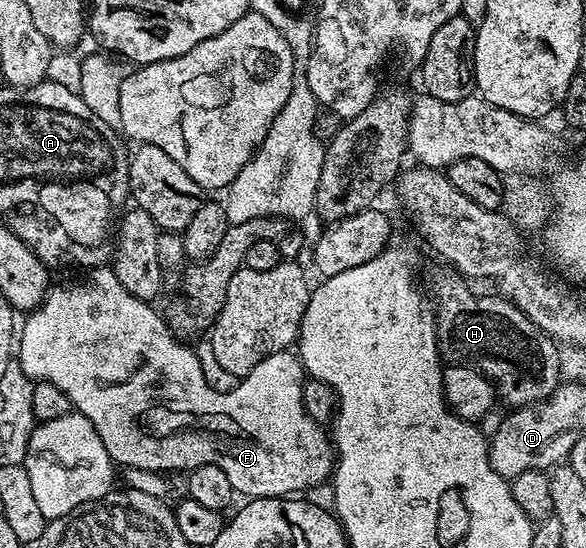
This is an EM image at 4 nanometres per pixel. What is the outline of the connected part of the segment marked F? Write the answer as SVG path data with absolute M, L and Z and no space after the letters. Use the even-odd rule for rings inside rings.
M111 267L93 268L85 276L88 277L78 281L77 284L64 284L61 288L49 287L48 295L44 297L44 301L23 317L24 329L21 332L19 329L18 332L18 359L22 370L33 382L45 380L54 386L58 386L58 390L62 390L62 394L66 394L70 398L73 409L94 424L98 437L101 438L102 445L109 452L112 461L124 468L137 468L138 470L150 470L151 472L163 472L165 474L173 474L172 472L184 474L198 466L213 464L218 466L218 470L225 472L226 478L230 478L233 493L240 495L241 492L244 498L262 496L292 498L297 494L304 494L307 488L318 487L323 480L325 483L331 477L336 463L334 445L325 425L314 422L314 418L310 418L310 414L306 414L306 406L302 406L302 386L306 379L306 373L304 365L300 363L299 355L288 350L275 352L266 358L262 358L262 362L258 362L258 366L254 366L254 370L250 370L248 375L237 382L234 387L227 390L212 388L209 384L205 384L203 379L200 379L202 377L202 366L200 359L196 356L195 347L189 346L187 348L183 344L185 341L174 335L169 321L165 317L163 320L152 309L153 305L149 301L134 298L134 294L130 294L130 290L126 290L126 286L122 286L122 282L118 282L118 278L112 272Z

